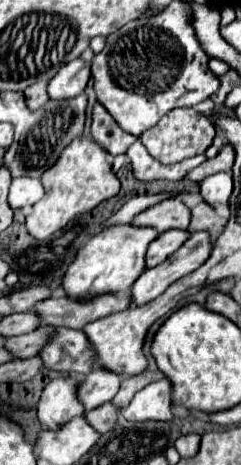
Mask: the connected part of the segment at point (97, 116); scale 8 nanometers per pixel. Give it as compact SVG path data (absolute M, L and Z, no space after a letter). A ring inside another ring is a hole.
M95 103L93 107L93 125L91 125L91 133L93 139L101 145L105 145L105 149L115 157L125 153L135 141L137 137L125 133L117 121L107 113L107 109L101 103Z

